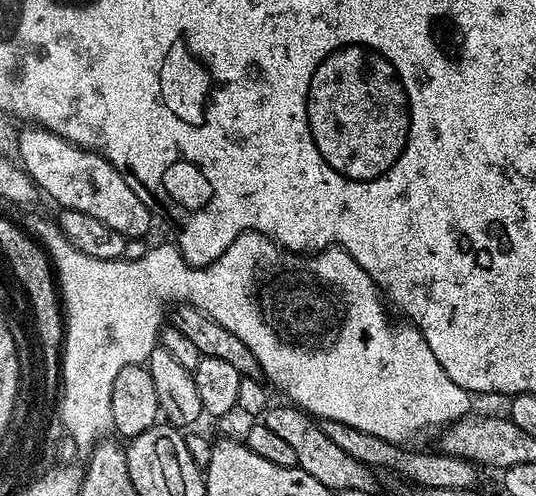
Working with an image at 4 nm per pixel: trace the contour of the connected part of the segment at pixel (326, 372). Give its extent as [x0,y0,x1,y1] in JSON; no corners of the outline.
[22,216,473,454]

